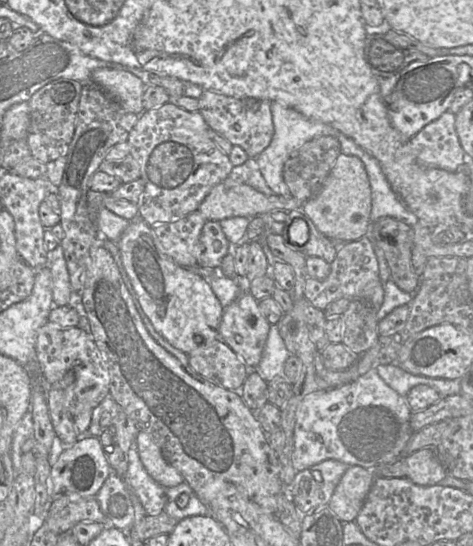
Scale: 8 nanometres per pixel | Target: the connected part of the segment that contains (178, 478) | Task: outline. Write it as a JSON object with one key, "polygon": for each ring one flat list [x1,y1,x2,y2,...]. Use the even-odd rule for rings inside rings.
{"polygon":[[139,431,136,442,141,463,158,484,164,487,174,487,184,482,183,476,166,461,148,433]]}

